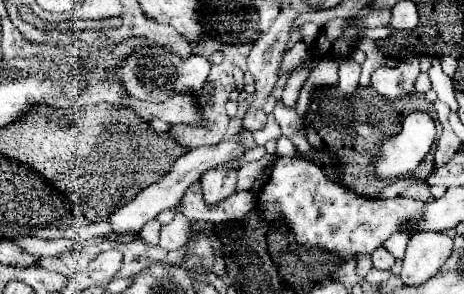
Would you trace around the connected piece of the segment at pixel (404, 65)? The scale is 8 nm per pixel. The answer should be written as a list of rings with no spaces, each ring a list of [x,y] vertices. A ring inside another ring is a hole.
[[[410,55],[400,61],[398,67],[380,65],[372,71],[370,85],[384,97],[402,97],[414,93],[414,79],[420,73],[420,55]]]

